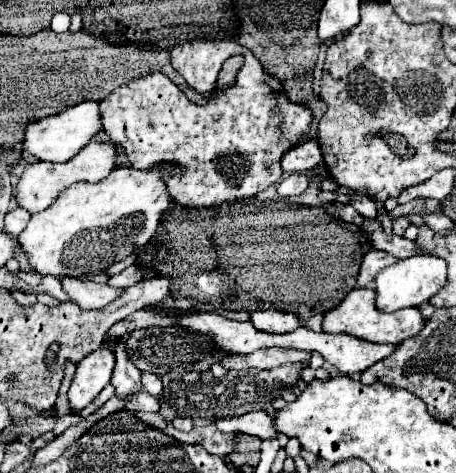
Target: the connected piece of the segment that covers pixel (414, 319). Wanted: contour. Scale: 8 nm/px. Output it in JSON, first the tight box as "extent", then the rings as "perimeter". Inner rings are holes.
{"extent":[322,288,424,344],"perimeter":[[[354,288],[334,310],[328,310],[322,316],[322,332],[350,334],[360,340],[378,342],[378,344],[400,344],[402,340],[412,338],[422,330],[424,318],[418,308],[404,308],[394,314],[386,314],[386,312],[376,310],[374,300],[376,300],[376,292],[372,292],[368,288]]]}

